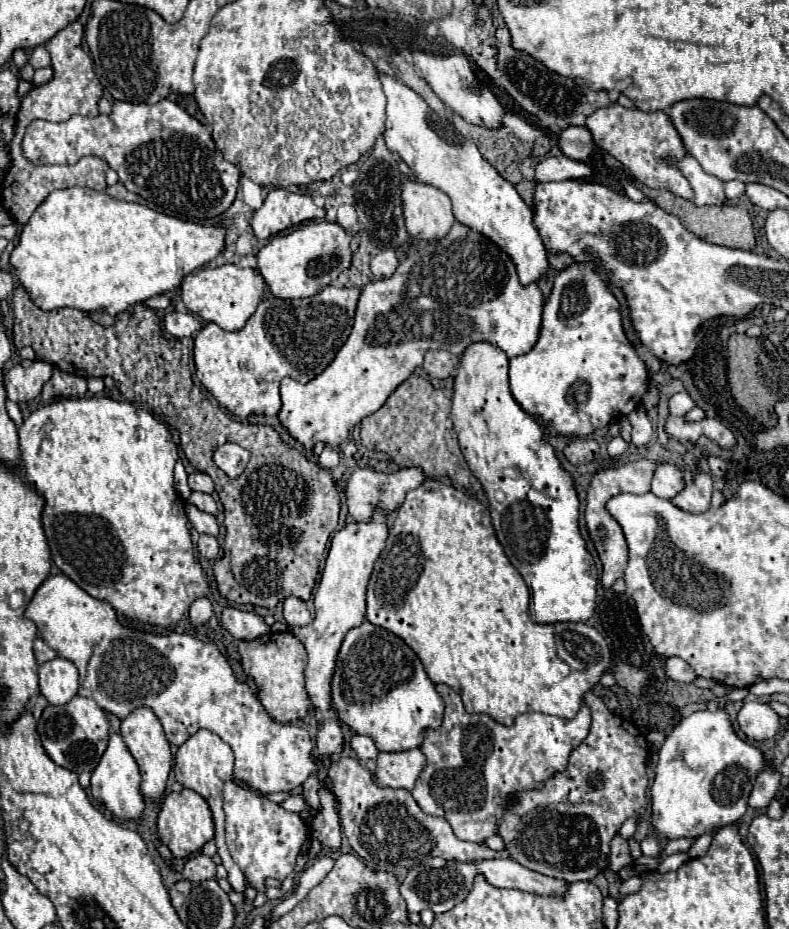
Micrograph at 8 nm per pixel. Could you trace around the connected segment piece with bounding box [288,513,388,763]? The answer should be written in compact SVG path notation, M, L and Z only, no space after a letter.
M380 513L374 515L372 523L350 523L344 529L340 529L332 537L320 585L314 593L314 609L316 609L314 621L306 627L288 627L290 633L300 637L308 653L308 665L304 669L304 677L306 677L306 693L310 699L310 711L320 725L316 733L316 745L312 749L312 757L318 763L330 759L334 753L342 753L344 747L344 731L332 707L332 675L346 633L352 627L362 625L366 619L366 585L372 575L374 561L384 549L386 537L388 537L388 525L386 517Z

